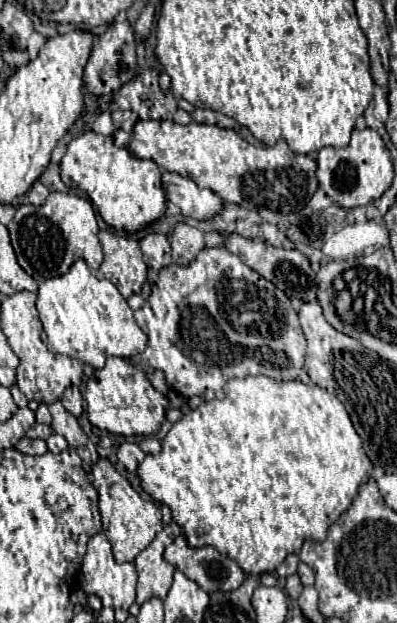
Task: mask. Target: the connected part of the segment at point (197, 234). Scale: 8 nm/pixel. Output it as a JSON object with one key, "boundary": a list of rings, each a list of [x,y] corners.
{"boundary":[[[179,223],[171,235],[171,249],[173,249],[173,261],[177,265],[191,263],[197,253],[205,247],[203,233],[195,227],[189,227],[187,223]]]}

